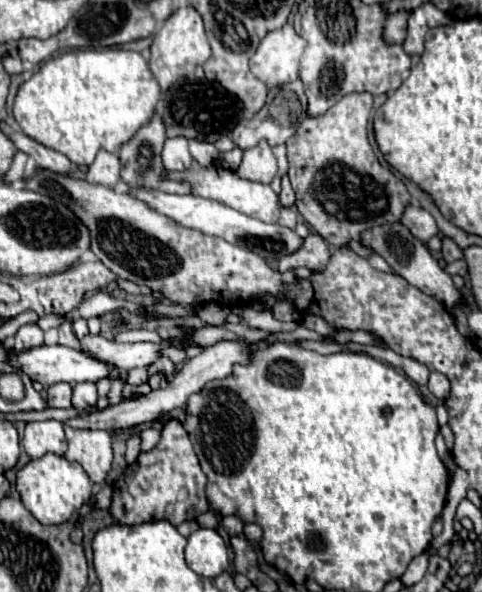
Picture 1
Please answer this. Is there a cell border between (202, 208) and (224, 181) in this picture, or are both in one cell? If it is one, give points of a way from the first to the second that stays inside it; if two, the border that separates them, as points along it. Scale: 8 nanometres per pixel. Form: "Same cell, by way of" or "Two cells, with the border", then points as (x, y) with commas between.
Two cells, with the border (191, 194), (219, 201), (236, 211), (240, 211), (244, 215), (260, 219), (264, 223), (274, 224), (278, 222)

